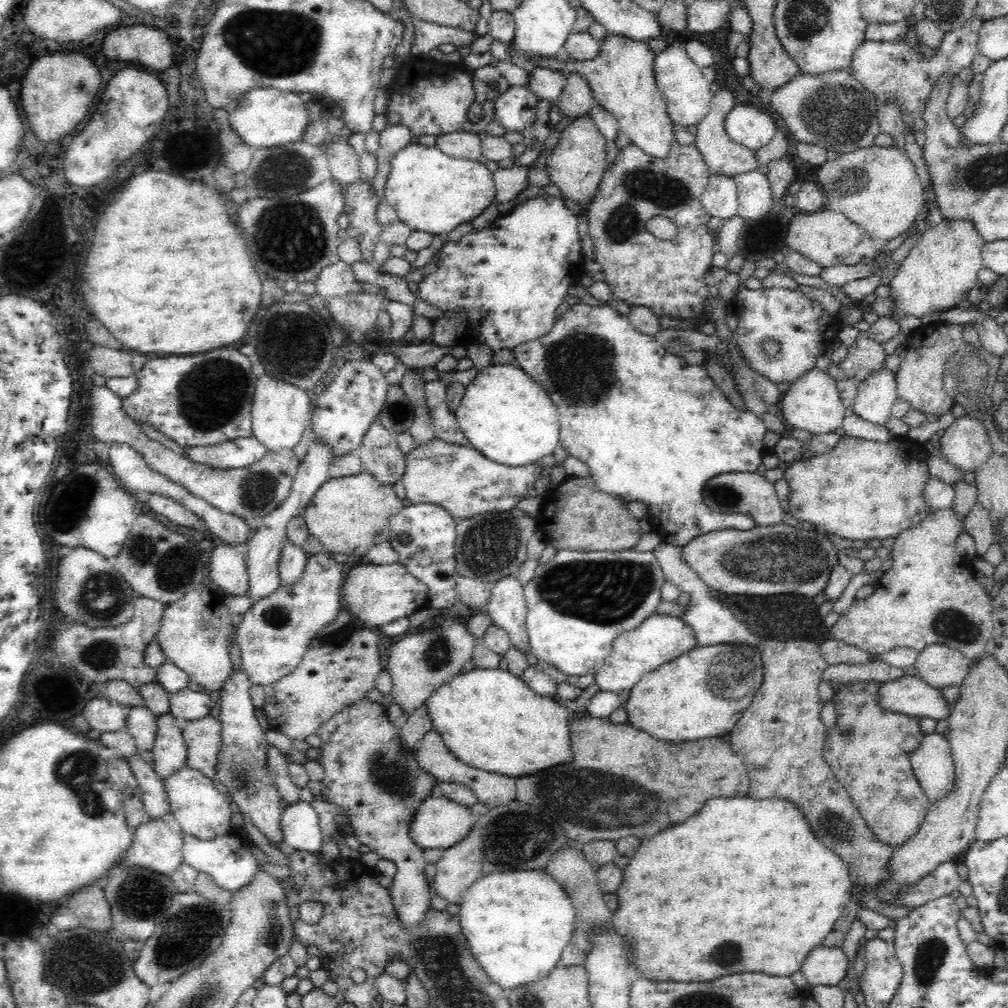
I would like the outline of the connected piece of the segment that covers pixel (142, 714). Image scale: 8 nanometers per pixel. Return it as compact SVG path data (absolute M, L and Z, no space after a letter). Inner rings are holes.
M145 706L129 707L124 730L134 739L138 752L151 750L156 736L156 715Z

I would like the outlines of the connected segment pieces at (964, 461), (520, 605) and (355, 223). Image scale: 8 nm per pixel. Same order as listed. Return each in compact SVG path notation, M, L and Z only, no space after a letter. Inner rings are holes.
M967 415L956 420L941 433L941 454L963 472L975 472L992 454L989 435L983 424Z
M516 575L494 580L485 612L490 615L494 626L502 628L508 633L514 646L530 653L525 623L527 604L523 588L524 586Z
M362 180L344 186L345 214L349 219L349 230L360 245L360 260L374 263L373 252L379 241L381 224L376 221L376 206L380 199L370 192L371 183Z

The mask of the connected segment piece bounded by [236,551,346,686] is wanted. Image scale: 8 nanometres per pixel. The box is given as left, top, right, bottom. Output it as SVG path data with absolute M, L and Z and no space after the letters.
M329 553L308 557L304 573L291 587L278 587L255 604L236 622L236 644L250 685L266 686L290 674L299 665L310 640L318 636L324 624L330 624L340 608L341 588L346 571Z

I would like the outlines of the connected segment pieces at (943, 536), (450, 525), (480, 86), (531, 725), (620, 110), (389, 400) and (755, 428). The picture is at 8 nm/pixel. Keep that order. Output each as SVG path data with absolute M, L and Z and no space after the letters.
M952 507L930 511L922 522L908 530L904 529L895 536L895 543L890 548L892 567L879 578L872 594L868 597L858 595L847 611L827 628L827 638L861 648L874 656L896 647L921 651L928 644L940 643L959 650L971 661L984 658L986 644L994 630L991 600L973 573L972 558L956 551L956 538L962 533L963 519L954 515Z
M429 502L403 506L390 520L388 540L397 552L397 561L406 571L428 587L427 605L432 608L450 608L457 600L453 575L457 563L454 517L443 506Z
M494 64L472 70L470 79L478 102L492 101L509 88L509 82L498 73Z
M475 667L470 671L454 674L424 700L422 707L432 721L432 729L440 733L444 746L458 760L473 768L510 778L534 774L570 762L572 751L568 722L572 716L582 716L581 713L574 713L573 710L552 701L552 697L537 695L519 676L499 667Z
M615 35L601 41L600 52L589 61L570 59L563 61L561 55L533 60L536 67L557 70L564 75L579 72L590 85L596 103L611 112L619 122L619 130L630 138L644 153L665 159L675 142L676 126L667 113L666 103L656 85L654 76L654 51L645 41Z
M398 383L388 384L386 400L378 418L384 428L396 434L408 432L413 424L414 415L410 401Z
M582 301L578 304L572 304L564 314L558 317L558 320L554 322L554 327L550 330L550 334L525 342L517 347L516 350L513 350L516 365L544 386L544 390L552 396L554 404L558 406L557 411L560 413L560 446L564 447L568 454L579 458L588 465L592 478L594 478L602 492L619 496L626 503L631 500L642 500L648 506L647 514L649 522L652 524L651 531L658 534L662 543L670 542L675 546L684 546L684 544L688 544L688 540L692 540L700 534L724 529L747 531L756 526L750 515L712 512L702 500L702 488L704 488L704 482L708 478L712 478L716 474L722 474L722 472L754 472L758 465L762 464L762 458L765 454L771 452L771 450L764 447L764 435L767 430L761 418L750 410L743 412L737 410L728 401L728 397L722 393L722 390L712 381L705 366L687 364L683 357L669 354L663 346L658 344L655 336L642 334L642 332L636 330L626 314L621 314L614 308L610 308L609 305L590 306L590 304L584 304Z

